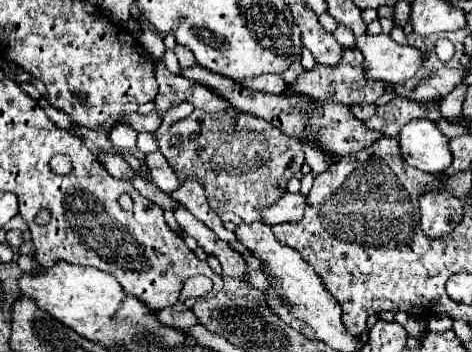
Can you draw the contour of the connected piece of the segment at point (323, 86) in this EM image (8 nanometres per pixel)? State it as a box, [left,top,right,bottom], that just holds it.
[288,49,384,105]

